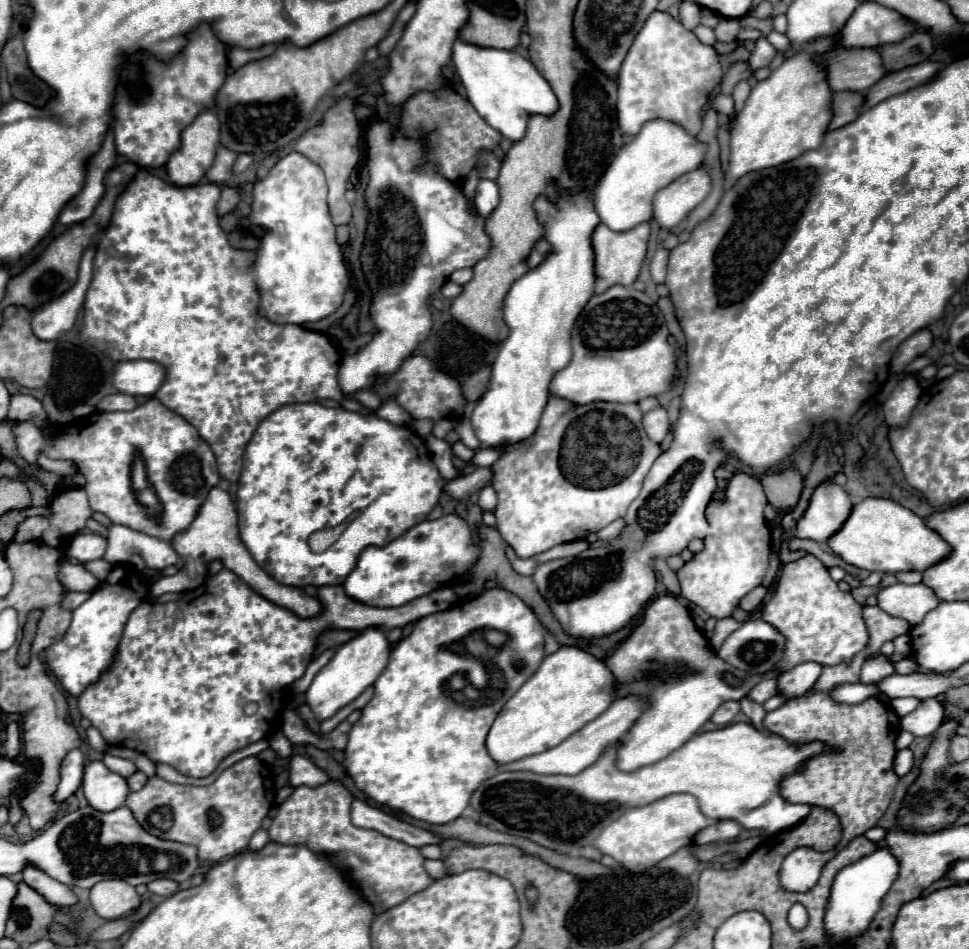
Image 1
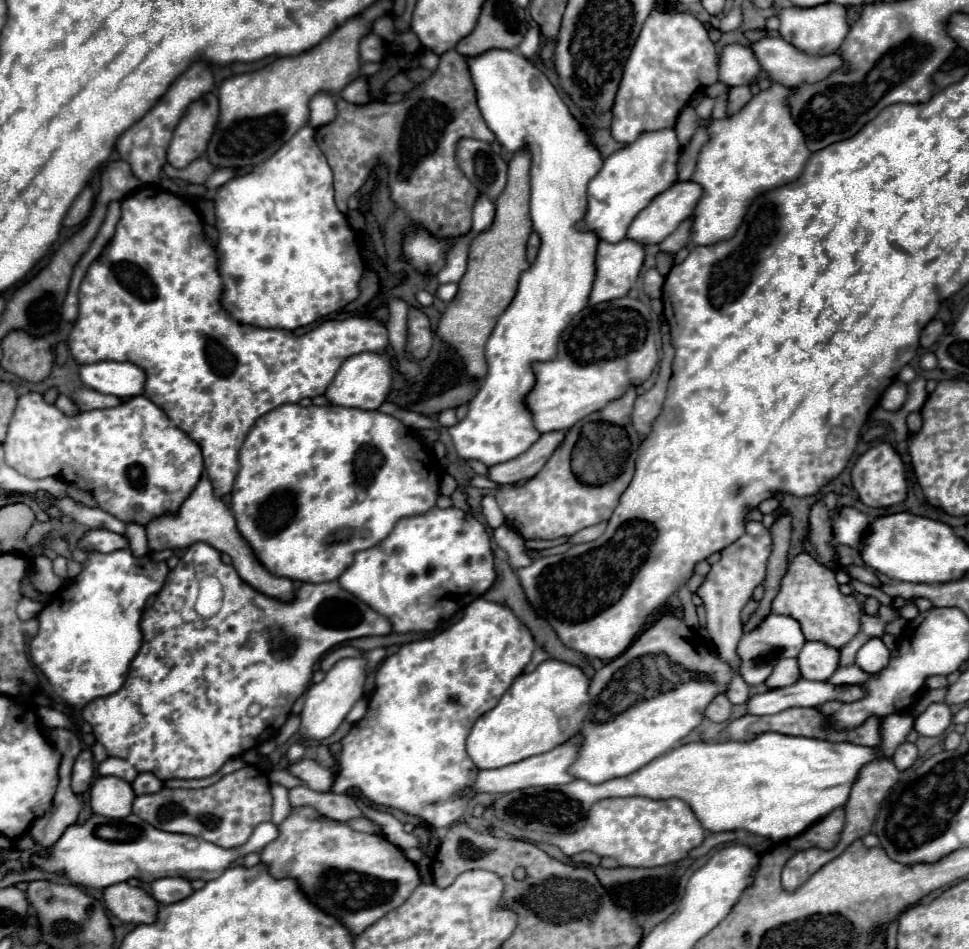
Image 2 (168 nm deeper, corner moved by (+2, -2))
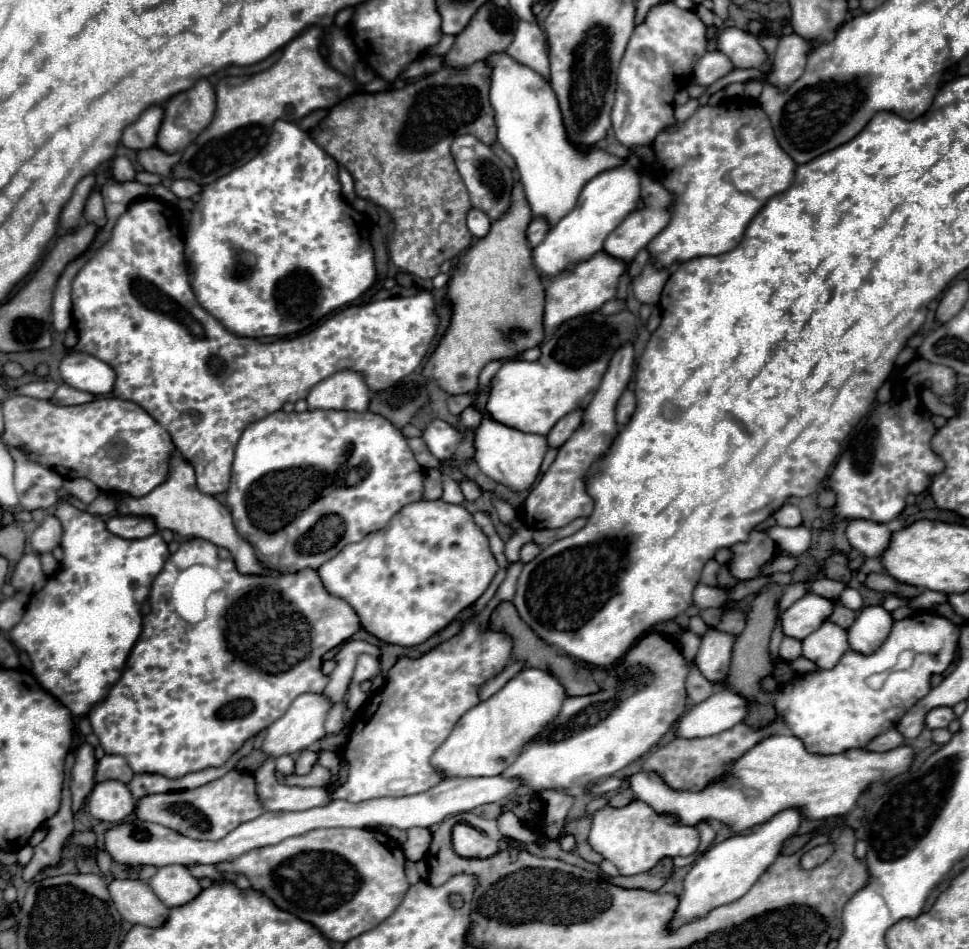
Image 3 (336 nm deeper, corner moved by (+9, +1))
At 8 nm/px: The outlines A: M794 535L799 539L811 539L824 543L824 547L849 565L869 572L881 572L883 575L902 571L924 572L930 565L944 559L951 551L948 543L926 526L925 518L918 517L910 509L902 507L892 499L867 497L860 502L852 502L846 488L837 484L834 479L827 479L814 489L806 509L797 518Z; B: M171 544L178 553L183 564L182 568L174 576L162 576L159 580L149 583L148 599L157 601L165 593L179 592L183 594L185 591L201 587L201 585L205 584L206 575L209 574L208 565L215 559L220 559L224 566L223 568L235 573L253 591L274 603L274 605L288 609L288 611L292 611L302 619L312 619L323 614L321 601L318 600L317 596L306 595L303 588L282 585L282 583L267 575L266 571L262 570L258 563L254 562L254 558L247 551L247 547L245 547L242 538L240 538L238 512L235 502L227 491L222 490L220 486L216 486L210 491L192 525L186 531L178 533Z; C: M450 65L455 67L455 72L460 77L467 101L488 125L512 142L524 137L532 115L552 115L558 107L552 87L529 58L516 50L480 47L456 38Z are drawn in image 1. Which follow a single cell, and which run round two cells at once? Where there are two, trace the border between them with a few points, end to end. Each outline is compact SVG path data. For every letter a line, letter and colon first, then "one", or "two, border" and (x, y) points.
A: two, border (853, 502), (842, 524), (824, 543)
B: one
C: one

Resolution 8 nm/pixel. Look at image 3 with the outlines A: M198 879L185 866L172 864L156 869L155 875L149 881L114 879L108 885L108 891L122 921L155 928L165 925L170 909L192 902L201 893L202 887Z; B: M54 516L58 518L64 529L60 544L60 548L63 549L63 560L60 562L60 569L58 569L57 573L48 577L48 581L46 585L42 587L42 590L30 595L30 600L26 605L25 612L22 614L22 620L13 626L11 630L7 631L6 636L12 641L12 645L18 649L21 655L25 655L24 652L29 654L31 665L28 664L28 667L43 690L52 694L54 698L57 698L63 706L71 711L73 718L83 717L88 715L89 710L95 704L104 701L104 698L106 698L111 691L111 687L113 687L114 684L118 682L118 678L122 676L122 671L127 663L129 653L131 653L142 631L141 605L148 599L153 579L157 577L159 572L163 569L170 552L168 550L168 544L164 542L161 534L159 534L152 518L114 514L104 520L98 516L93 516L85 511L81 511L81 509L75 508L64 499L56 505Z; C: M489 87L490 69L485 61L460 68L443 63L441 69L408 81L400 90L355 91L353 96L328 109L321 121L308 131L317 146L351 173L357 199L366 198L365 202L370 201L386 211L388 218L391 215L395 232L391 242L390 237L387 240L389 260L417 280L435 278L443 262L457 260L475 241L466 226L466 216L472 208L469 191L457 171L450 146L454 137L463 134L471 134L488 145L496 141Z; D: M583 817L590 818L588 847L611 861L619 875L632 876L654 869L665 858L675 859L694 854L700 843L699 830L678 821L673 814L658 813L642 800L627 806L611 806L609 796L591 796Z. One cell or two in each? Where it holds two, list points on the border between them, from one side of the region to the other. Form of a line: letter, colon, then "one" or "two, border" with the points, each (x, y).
A: two, border (148, 881), (147, 885), (169, 909)
B: two, border (105, 520), (105, 527), (111, 533), (125, 539), (140, 539), (158, 532)
C: one
D: one

